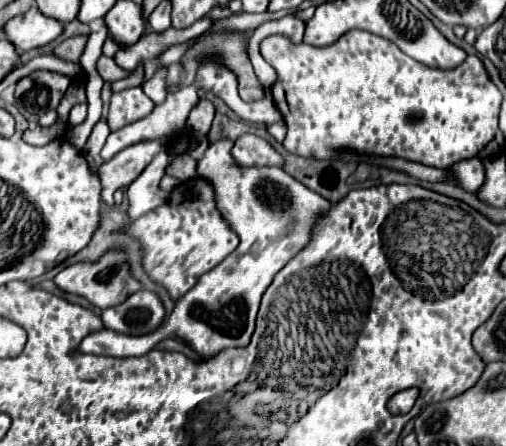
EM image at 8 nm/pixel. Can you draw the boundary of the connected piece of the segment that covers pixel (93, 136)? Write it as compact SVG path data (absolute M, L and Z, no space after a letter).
M100 119L100 121L94 125L94 129L92 129L92 133L90 133L90 137L88 137L88 141L86 141L84 149L82 149L82 153L86 153L86 159L90 161L90 167L92 167L94 171L98 171L98 165L102 165L102 159L98 157L98 153L100 153L102 145L104 145L108 133L110 133L110 129L108 129L106 121Z

